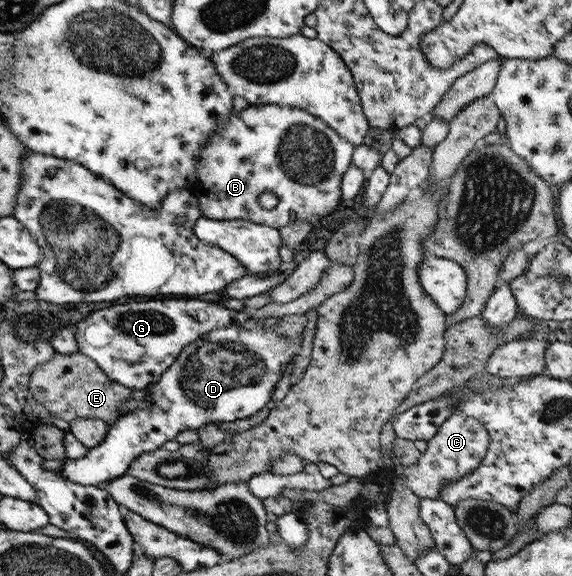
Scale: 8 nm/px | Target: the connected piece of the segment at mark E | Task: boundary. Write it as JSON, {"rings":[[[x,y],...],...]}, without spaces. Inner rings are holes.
{"rings":[[[79,352],[62,355],[54,353],[50,360],[38,364],[28,380],[28,389],[34,401],[41,403],[54,417],[70,422],[75,418],[101,419],[112,426],[117,417],[128,411],[118,411],[118,406],[131,399],[131,389],[106,376],[94,361]]]}

